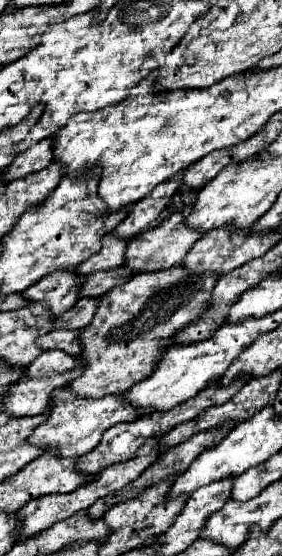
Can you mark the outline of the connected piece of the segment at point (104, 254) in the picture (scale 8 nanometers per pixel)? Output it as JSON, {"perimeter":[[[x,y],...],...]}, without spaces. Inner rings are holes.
{"perimeter":[[[106,235],[102,237],[102,249],[98,253],[94,253],[90,259],[82,261],[76,267],[76,273],[80,277],[88,277],[90,273],[96,271],[108,271],[114,267],[120,267],[124,263],[124,249],[126,249],[124,239],[116,239],[114,235]]]}

